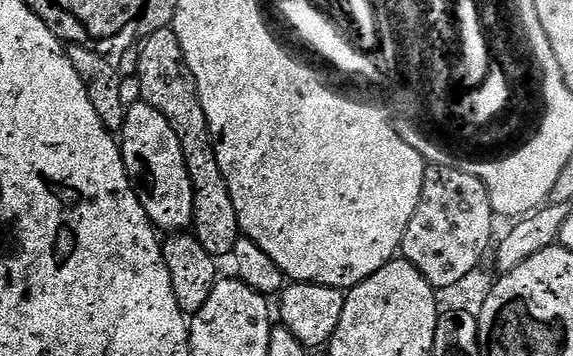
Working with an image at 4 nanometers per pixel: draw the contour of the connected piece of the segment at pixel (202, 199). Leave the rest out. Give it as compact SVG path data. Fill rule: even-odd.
M167 27L147 36L139 45L139 52L140 57L136 60L136 80L140 83L139 99L154 106L154 110L158 110L158 114L162 114L166 122L170 122L170 130L178 134L182 154L190 170L190 182L194 186L194 218L191 231L198 238L198 242L206 246L211 256L231 257L234 246L242 239L238 214L234 210L226 178L222 178L222 170L218 170L206 110L202 110L194 74L190 74L190 66L186 66L182 42L178 42L176 31Z

